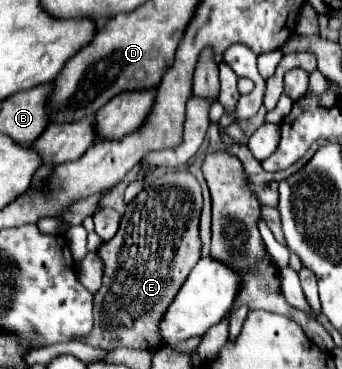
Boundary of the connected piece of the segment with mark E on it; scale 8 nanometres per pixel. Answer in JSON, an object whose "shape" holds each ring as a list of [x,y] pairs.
{"shape":[[[171,171],[161,175],[127,205],[121,217],[119,231],[111,241],[105,241],[97,251],[105,265],[103,285],[93,299],[93,317],[95,317],[93,333],[89,333],[89,341],[83,343],[101,349],[137,347],[157,351],[163,347],[157,333],[157,323],[201,257],[201,241],[199,241],[201,207],[203,207],[201,187],[189,171]]]}

